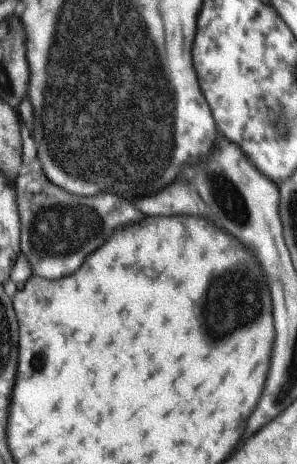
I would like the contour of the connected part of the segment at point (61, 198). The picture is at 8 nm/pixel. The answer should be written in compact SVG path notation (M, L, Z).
M30 172L17 178L17 203L21 220L21 252L30 262L33 274L56 280L74 274L84 258L102 246L110 234L124 224L138 222L144 214L114 194L74 196L48 180L42 173Z

